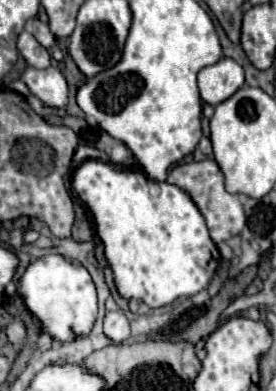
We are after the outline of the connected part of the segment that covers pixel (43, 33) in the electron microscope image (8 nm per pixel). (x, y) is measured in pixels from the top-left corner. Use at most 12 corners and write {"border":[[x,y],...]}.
{"border":[[39,19],[27,21],[25,27],[45,47],[55,45],[55,35]]}

